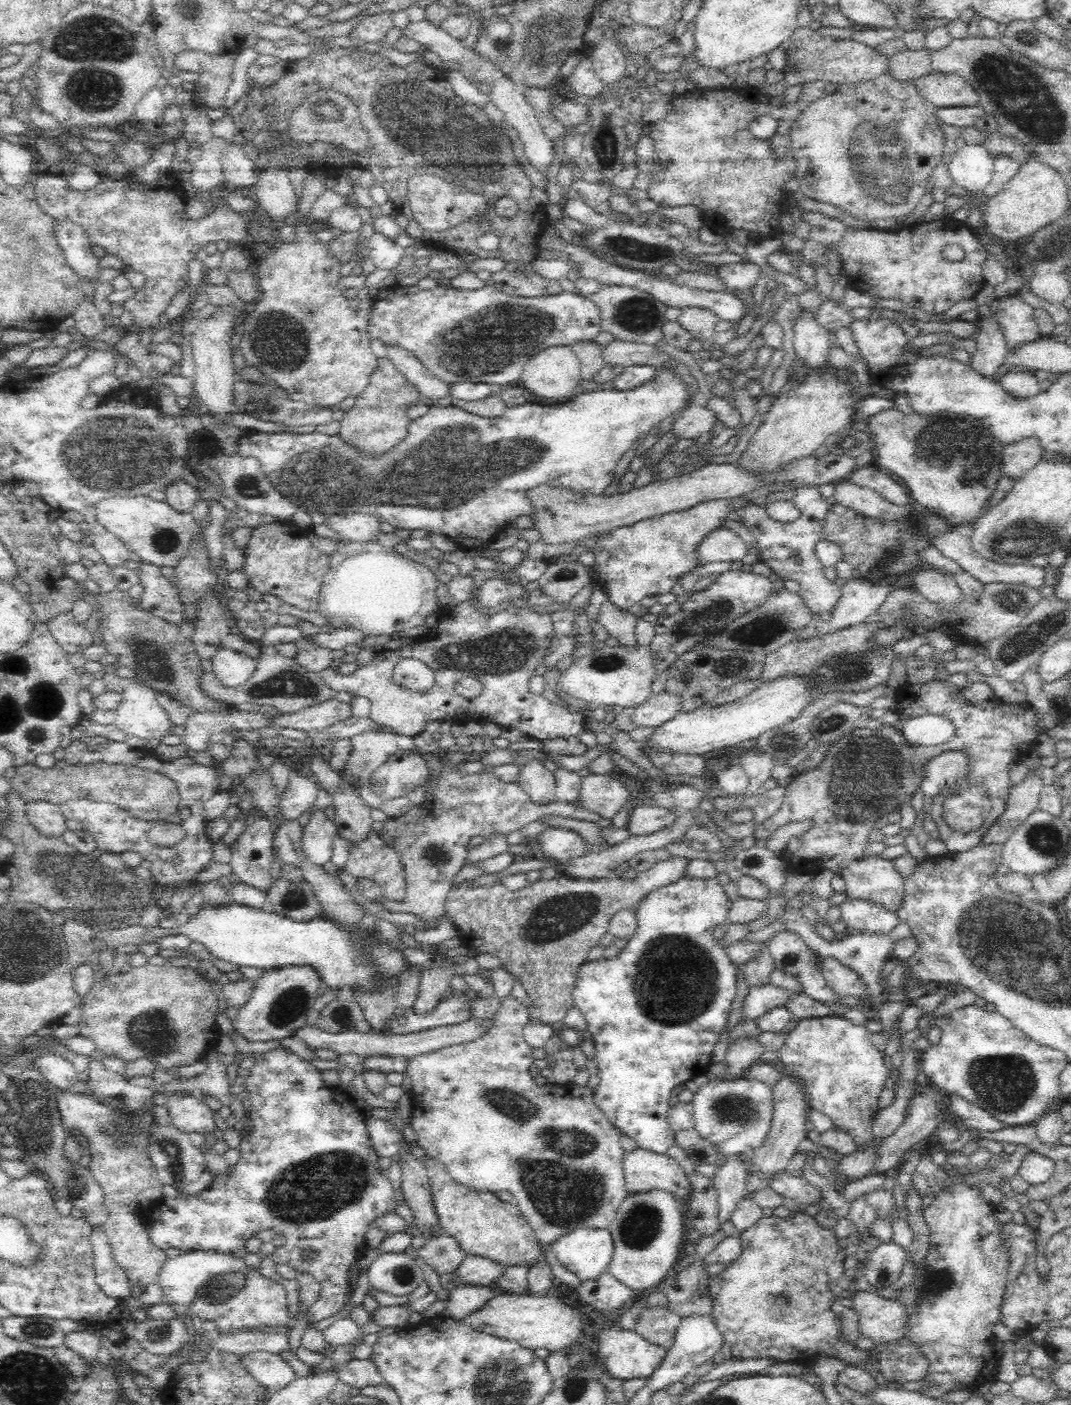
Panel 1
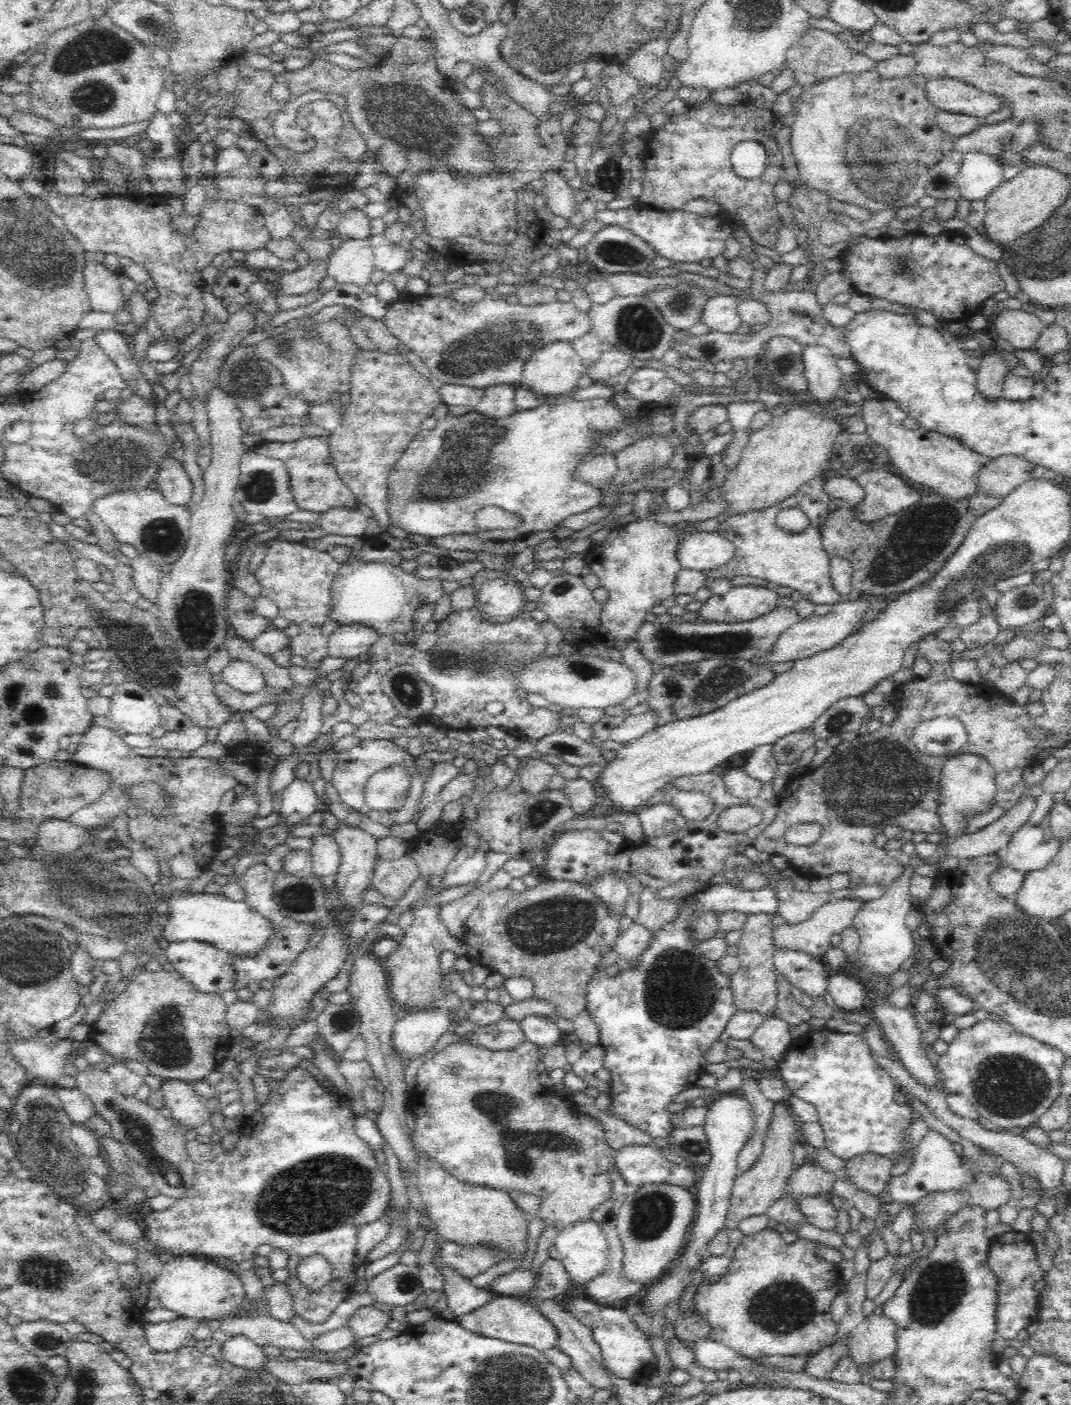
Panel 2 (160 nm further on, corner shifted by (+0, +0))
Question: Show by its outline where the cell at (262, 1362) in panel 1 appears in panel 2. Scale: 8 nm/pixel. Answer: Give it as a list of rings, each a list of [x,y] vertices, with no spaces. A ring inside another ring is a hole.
[[[244,1335],[230,1337],[221,1345],[223,1357],[227,1362],[254,1372],[266,1372],[266,1354]]]

